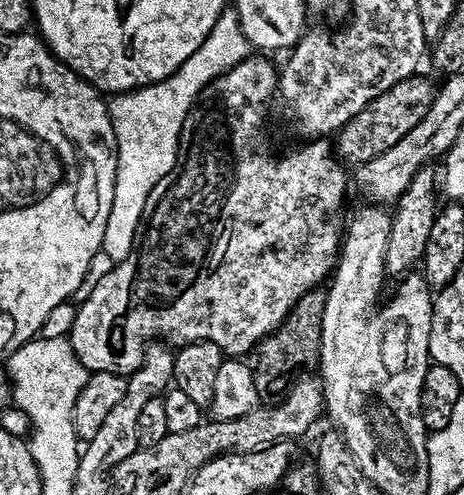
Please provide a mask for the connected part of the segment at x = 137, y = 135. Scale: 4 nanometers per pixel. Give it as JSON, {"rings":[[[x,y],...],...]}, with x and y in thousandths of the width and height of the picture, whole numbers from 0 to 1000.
{"rings":[[[457,73],[442,79],[438,93],[425,97],[425,105],[416,105],[407,121],[399,121],[399,129],[379,149],[332,166],[328,174],[304,174],[297,182],[250,190],[237,200],[235,220],[252,307],[252,356],[244,420],[235,420],[235,453],[226,453],[220,511],[233,513],[241,531],[254,533],[269,525],[269,517],[278,517],[295,453],[313,420],[313,404],[321,388],[330,388],[330,372],[338,372],[347,356],[377,341],[377,317],[386,305],[386,277],[399,251],[399,234],[429,204],[448,168],[466,156],[463,115],[481,109],[489,129],[509,123],[504,97],[470,85],[468,77]]]}

